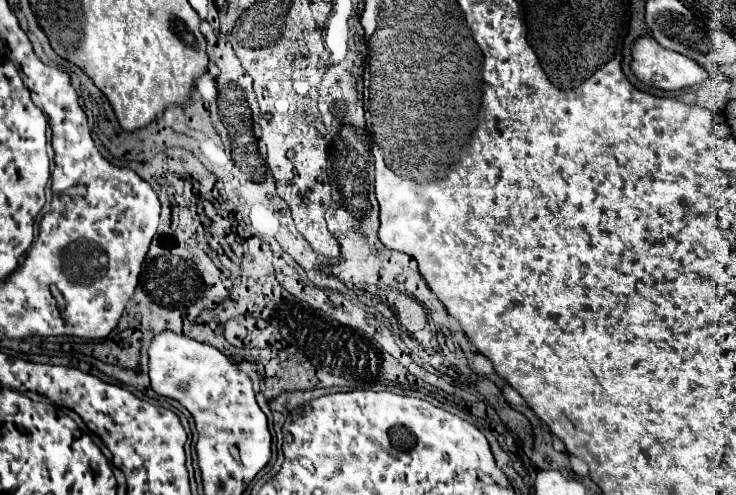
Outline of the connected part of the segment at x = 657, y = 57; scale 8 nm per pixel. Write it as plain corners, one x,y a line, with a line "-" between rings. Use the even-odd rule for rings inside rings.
642,36
634,42
634,46
632,46
632,70
638,76
638,80
642,80
648,86
660,88
660,90
680,90
680,88
700,84
708,78
706,70
698,62
694,62
692,58
686,58
682,54
676,54
672,50
662,48
650,36

